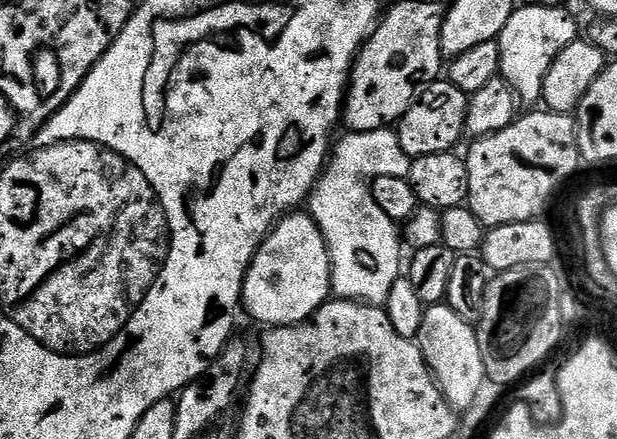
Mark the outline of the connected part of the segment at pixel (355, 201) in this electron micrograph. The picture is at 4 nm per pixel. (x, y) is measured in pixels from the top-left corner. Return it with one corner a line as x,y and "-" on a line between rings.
336,143
332,147
329,153
330,166
324,167
322,176
319,177
319,181
315,183
315,189
311,191
309,197
309,215
315,219
317,226
321,230
321,234
325,238
327,243
327,249
329,250
329,258
331,259
331,290
332,293
340,300
361,300
365,304
378,304
380,306
386,305
387,295
393,288
393,284
401,276
401,270
399,270
399,259
402,258
403,252
405,253
404,245
401,243
401,232
397,229
396,221
389,218
389,214
385,214
385,210
381,210
381,206
377,206
377,202
373,198
371,193
371,186
368,177
363,177
361,173
354,172
351,167
355,164
355,152
351,148
346,148
345,145

